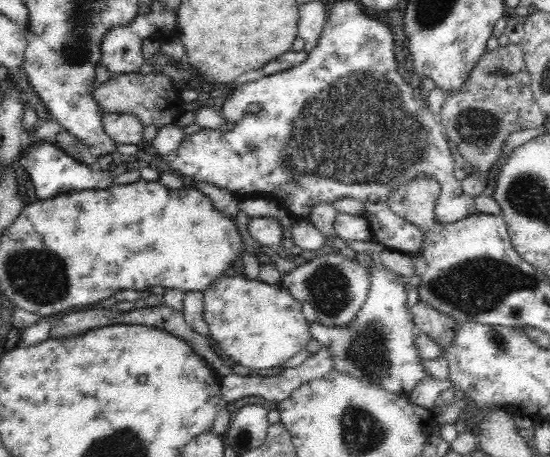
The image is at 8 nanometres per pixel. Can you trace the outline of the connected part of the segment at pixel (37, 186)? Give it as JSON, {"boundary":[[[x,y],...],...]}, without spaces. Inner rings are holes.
{"boundary":[[[36,141],[21,150],[16,160],[19,168],[29,176],[38,200],[51,200],[61,194],[81,191],[100,191],[114,184],[113,176],[107,170],[91,170],[57,145],[55,141]]]}

